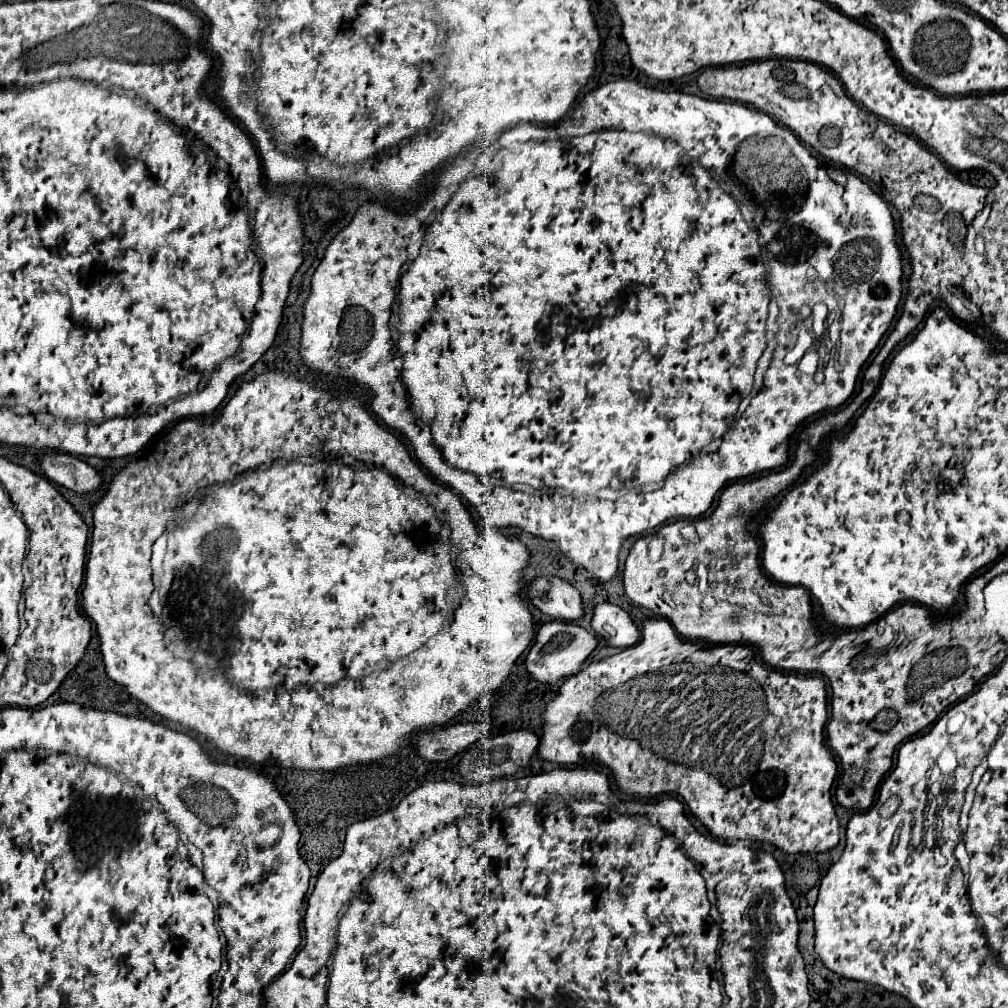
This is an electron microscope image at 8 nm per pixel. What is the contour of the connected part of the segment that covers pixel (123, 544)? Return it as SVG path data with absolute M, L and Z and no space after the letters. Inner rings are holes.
M266 372L266 374L260 374L260 376L256 376L256 378L254 378L254 380L252 380L252 382L248 382L248 384L242 384L242 386L240 386L240 388L238 388L238 392L236 392L236 394L234 394L234 398L232 398L232 400L230 400L230 402L228 402L228 404L226 404L226 406L224 406L224 410L222 410L222 414L220 414L220 416L218 416L218 418L206 418L206 420L198 420L198 418L188 418L188 420L182 420L182 422L178 422L178 424L176 424L176 426L174 426L174 428L172 428L172 430L170 430L170 432L168 432L168 436L166 436L166 440L164 440L164 442L162 442L162 446L160 446L160 448L156 448L156 450L154 450L154 458L162 458L162 460L164 460L164 462L156 462L156 464L154 464L154 466L152 466L152 468L154 468L154 470L148 470L148 466L150 466L150 458L152 458L152 456L146 456L146 458L140 458L140 460L138 460L138 462L132 462L132 464L130 464L130 466L128 466L128 468L124 468L124 470L120 470L120 472L118 472L118 474L116 474L116 476L114 476L114 480L112 480L112 484L110 484L110 488L108 488L108 492L106 492L106 494L104 494L104 498L102 498L102 500L100 500L100 502L98 502L98 504L96 504L96 506L94 506L94 532L92 532L92 546L90 546L90 554L88 554L88 558L90 558L90 562L86 562L86 578L84 578L84 590L82 590L82 604L84 604L84 610L86 610L86 614L88 614L88 616L90 616L90 618L92 618L92 620L94 620L94 622L96 622L96 630L98 630L98 636L100 636L100 650L102 650L102 656L104 656L104 666L106 666L106 674L108 674L108 676L110 676L110 678L112 678L112 680L114 680L114 682L116 682L116 684L120 684L120 686L124 686L124 688L126 688L126 690L128 690L128 694L132 694L132 696L136 696L136 698L138 698L138 700L140 700L140 702L144 702L144 704L146 704L146 706L148 706L148 708L152 708L152 710L154 710L154 712L156 712L156 714L160 714L160 716L164 716L164 718L168 718L168 720L174 720L174 722L180 722L180 724L182 724L182 726L186 726L186 728L190 728L190 730L194 730L194 732L198 732L198 734L204 734L204 736L206 736L206 738L208 738L208 740L210 740L210 742L212 742L212 744L214 744L214 748L216 748L216 750L218 750L218 752L224 752L224 754L230 754L230 756L234 756L234 758L238 758L238 760L248 760L248 762L256 762L256 764L266 764L266 762L274 762L274 764L278 764L278 766L282 766L282 768L300 768L300 770L338 770L338 768L342 768L342 766L350 766L350 764L366 764L366 762L372 762L372 760L378 760L378 758L384 758L384 756L392 756L392 754L396 754L396 752L398 752L398 750L400 750L400 748L404 748L404 746L406 746L406 744L410 744L410 742L412 742L412 738L414 738L414 736L416 736L416 734L418 734L418 732L420 732L420 730L428 730L428 728L432 728L432 726L436 726L436 724L438 724L438 726L444 726L444 724L446 724L446 722L448 722L448 720L450 720L450 718L454 718L454 716L456 716L456 714L458 714L458 712L462 712L462 710L466 710L466 706L468 706L468 704L470 704L470 702L474 702L474 700L476 700L476 698L478 698L478 696L480 696L480 694L484 694L484 692L486 692L486 690L496 690L496 688L500 688L500 686L502 686L502 682L504 682L504 680L506 680L506 678L508 678L508 674L510 674L510 670L512 670L512 664L514 664L514 662L516 662L516 658L518 658L518 656L520 656L520 654L522 654L522 652L524 652L524 650L526 650L526 648L528 648L528 644L530 644L530 640L532 640L532 638L534 638L534 624L532 624L532 614L530 614L530 612L528 612L528 608L526 608L526 604L525 604L525 600L524 600L524 597L523 597L523 596L521 596L521 594L523 594L523 592L522 592L522 591L523 591L523 589L524 589L524 588L528 588L528 586L529 586L529 585L530 585L530 582L532 582L532 580L526 580L526 574L524 574L524 572L526 572L526 564L528 564L528 558L530 558L530 554L528 554L528 550L526 550L526 548L524 548L524 546L522 546L522 542L520 542L520 540L518 540L518 537L516 537L516 536L514 536L514 535L512 535L512 536L511 536L511 535L510 535L510 534L509 534L509 532L504 532L504 528L493 528L493 532L491 532L491 538L485 538L485 537L486 537L486 536L484 536L484 535L483 535L483 533L481 533L481 532L479 532L479 530L478 530L478 528L477 528L477 525L476 525L476 523L475 523L475 522L474 522L474 521L471 521L471 520L473 520L473 518L472 518L472 516L471 516L471 514L470 514L470 512L469 512L469 511L468 511L468 514L464 514L464 526L458 526L458 528L456 528L456 526L454 526L454 528L450 528L450 526L448 526L448 524L446 524L446 522L444 522L444 518L442 518L442 514L440 514L440 512L438 512L438 510L436 510L436 506L434 506L434 498L436 498L436 500L438 500L438 502L440 502L440 504L442 504L442 506L444 506L444 508L442 508L442 512L446 512L446 508L452 508L452 506L446 506L446 502L448 502L448 504L454 504L454 502L456 502L456 494L454 494L454 492L444 492L444 488L442 488L442 486L440 486L440 484L438 484L438 482L436 482L436 480L432 480L432 478L430 478L430 476L428 476L428 474L426 474L426 472L424 472L424 470L422 470L422 468L420 468L420 466L418 466L418 464L414 464L414 462L412 462L412 458L410 458L410 454L408 454L408 450L406 450L406 446L404 446L404 444L402 444L402 442L400 442L400 440L398 440L398 438L396 438L396 436L394 436L394 434L392 434L392 432L390 432L390 430L386 430L386 428L382 428L382 426L380 426L380 424L378 424L378 422L376 422L376 420L374 420L374 416L372 416L372 414L370 414L370 412L368 412L368 410L366 410L366 408L364 408L364 406L362 406L362 402L360 402L360 400L358 400L358 398L356 398L356 396L334 396L334 394L332 394L332 392L328 392L328 390L322 390L322 386L316 386L316 384L320 384L320 382L304 382L304 380L298 380L298 378L296 378L296 376L292 376L292 374L286 374L286 372ZM200 488L208 488L208 490L206 490L206 492L204 492L204 494L202 494L202 496L196 496L196 498L194 498L194 500L198 500L198 502L196 502L196 504L198 504L198 508L196 508L196 510L194 510L194 514L186 514L186 516L184 516L184 520L182 520L182 522L180 522L180 518L182 518L182 512L178 512L178 508L182 508L182 506L184 506L184 504L186 504L186 502L190 502L190 498L192 498L192 496L194 496L194 494L196 494L196 492L198 492L198 490L200 490ZM168 522L180 522L180 526L174 526L174 528L172 528L172 530L170 530L170 532L168 532L168 552L166 552L166 558L164 558L164 576L162 576L162 588L160 588L160 598L162 598L162 602L164 602L164 604L166 604L166 600L168 600L168 604L170 604L170 620L172 620L172 622L163 622L163 620L162 620L162 624L161 624L161 620L158 620L158 618L156 618L156 616L154 616L154 612L152 612L152 610L150 610L150 606L148 606L148 604L146 604L146 602L148 602L148 598L150 598L150 594L152 594L152 590L154 590L154 584L152 584L152 566L150 566L150 556L152 556L152 544L154 544L154 542L156 542L156 540L158 540L158 538L160 538L160 536L162 536L162 534L164 534L164 532L166 532L166 530L168 530Z

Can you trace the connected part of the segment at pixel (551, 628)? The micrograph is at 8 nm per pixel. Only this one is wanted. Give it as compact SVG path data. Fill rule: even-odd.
M548 622L544 624L534 640L534 646L530 648L526 656L526 668L528 672L540 680L540 682L556 682L560 678L572 676L580 670L582 662L590 656L590 652L596 648L596 638L588 630L584 630L578 624L568 622Z

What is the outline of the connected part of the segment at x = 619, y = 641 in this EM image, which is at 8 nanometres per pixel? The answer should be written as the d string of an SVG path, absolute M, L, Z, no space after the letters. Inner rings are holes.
M598 604L592 616L592 630L602 636L610 646L630 648L640 640L640 632L628 612L614 604ZM608 626L608 632L606 632Z

